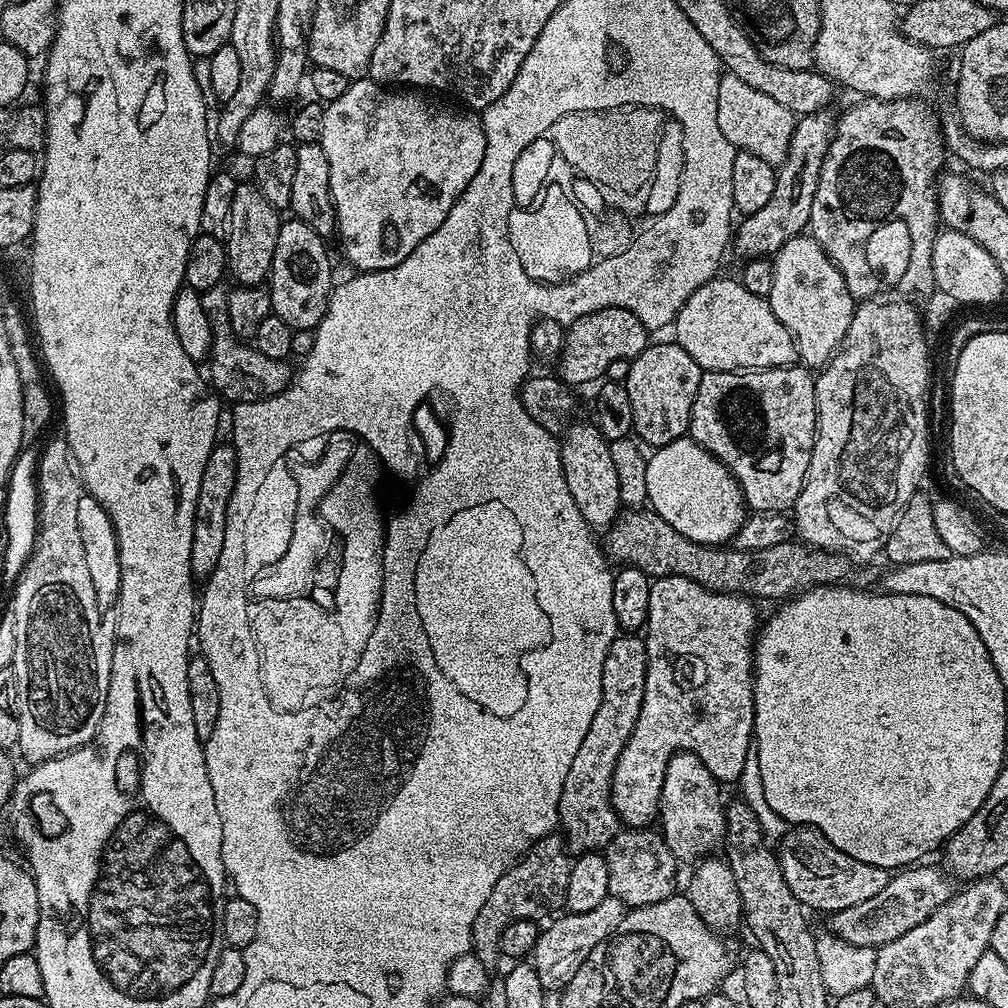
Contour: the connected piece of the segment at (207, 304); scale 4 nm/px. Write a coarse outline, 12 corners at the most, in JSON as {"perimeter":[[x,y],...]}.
{"perimeter":[[224,284],[200,293],[210,318],[211,387],[233,405],[292,383],[291,363],[266,358],[230,326]]}

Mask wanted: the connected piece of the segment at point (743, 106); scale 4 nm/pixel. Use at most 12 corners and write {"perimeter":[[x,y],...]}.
{"perimeter":[[738,77],[718,82],[718,130],[783,164],[798,116]]}

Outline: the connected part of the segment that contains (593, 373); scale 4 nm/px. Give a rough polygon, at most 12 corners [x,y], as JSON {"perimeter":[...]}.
{"perimeter":[[603,308],[567,325],[559,379],[595,385],[618,358],[650,343],[629,308]]}

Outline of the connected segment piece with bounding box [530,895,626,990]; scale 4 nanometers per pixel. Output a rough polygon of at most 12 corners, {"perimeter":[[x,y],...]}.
{"perimeter":[[607,896],[594,910],[560,914],[530,963],[545,990],[563,990],[622,922]]}

